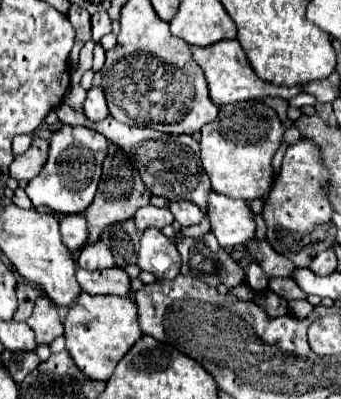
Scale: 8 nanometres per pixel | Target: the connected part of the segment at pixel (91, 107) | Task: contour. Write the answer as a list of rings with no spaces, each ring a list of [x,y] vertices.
[[[97,86],[97,88],[91,88],[87,92],[87,100],[85,100],[85,116],[93,122],[97,120],[103,120],[109,110],[107,110],[107,104],[105,104],[105,96],[103,96],[103,90]]]

